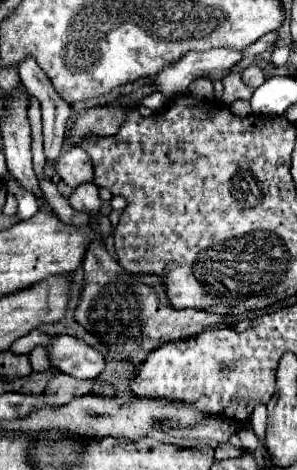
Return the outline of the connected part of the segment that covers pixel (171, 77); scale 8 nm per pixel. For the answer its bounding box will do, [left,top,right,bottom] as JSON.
[152,48,242,98]

